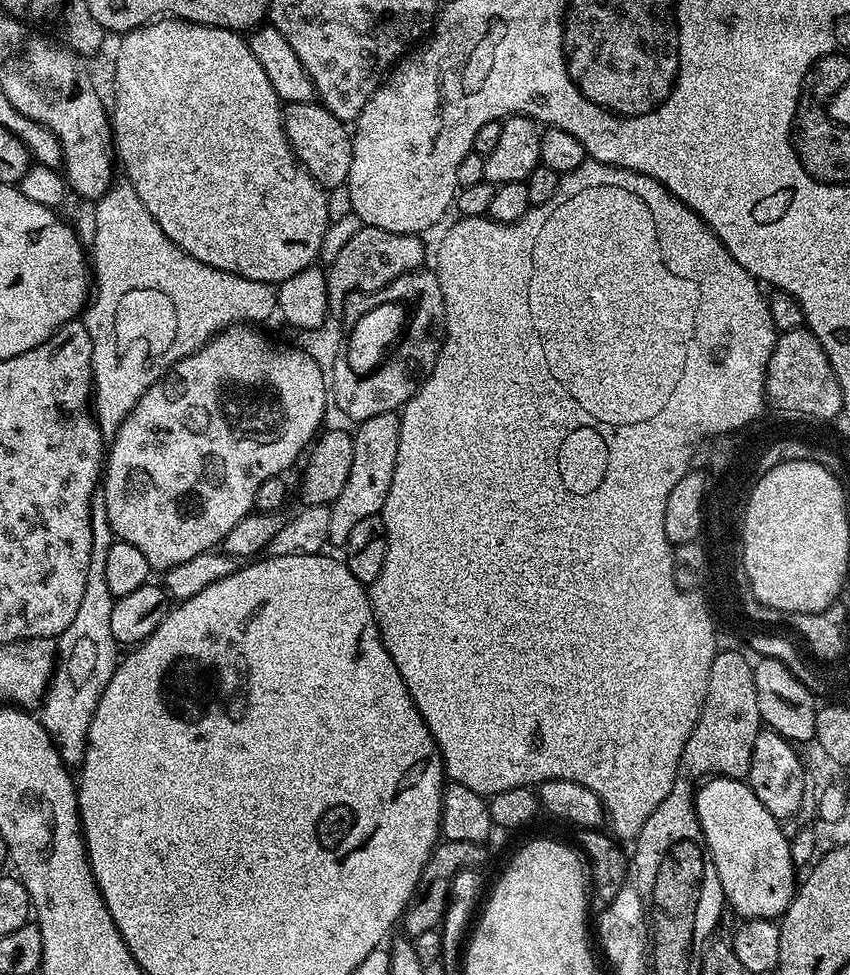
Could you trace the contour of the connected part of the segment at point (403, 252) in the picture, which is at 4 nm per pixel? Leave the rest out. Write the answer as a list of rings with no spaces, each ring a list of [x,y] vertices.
[[[360,227],[354,234],[354,238],[350,238],[346,246],[342,246],[338,258],[334,258],[334,262],[327,265],[329,309],[336,310],[342,307],[348,292],[376,294],[402,274],[423,269],[425,267],[424,244],[420,240],[423,239],[419,235],[394,234],[381,228]]]

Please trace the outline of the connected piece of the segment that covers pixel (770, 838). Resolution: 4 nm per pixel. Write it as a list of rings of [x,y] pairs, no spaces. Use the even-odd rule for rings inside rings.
[[[713,776],[705,779],[704,784],[695,789],[696,817],[700,823],[700,829],[704,835],[704,841],[708,847],[710,858],[714,862],[714,870],[722,882],[725,901],[745,921],[766,919],[775,921],[784,915],[790,906],[792,897],[798,887],[798,875],[796,876],[796,864],[792,861],[792,848],[784,837],[781,821],[775,820],[758,802],[758,794],[744,780],[731,780],[728,776]]]

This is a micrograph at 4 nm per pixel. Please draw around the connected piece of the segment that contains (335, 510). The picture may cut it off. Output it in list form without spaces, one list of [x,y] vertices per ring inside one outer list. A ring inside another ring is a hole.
[[[396,412],[374,414],[374,418],[359,421],[352,441],[354,442],[354,462],[350,462],[350,478],[342,486],[342,494],[330,506],[330,534],[328,544],[343,546],[350,538],[354,526],[362,518],[381,515],[384,511],[386,494],[390,494],[390,482],[394,478],[394,462],[398,462],[398,442],[400,441],[400,418]]]

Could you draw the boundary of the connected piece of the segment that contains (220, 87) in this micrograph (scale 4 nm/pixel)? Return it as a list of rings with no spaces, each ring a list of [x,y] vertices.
[[[161,18],[146,24],[142,28],[135,28],[132,32],[125,32],[119,37],[120,45],[116,48],[116,69],[112,72],[112,80],[116,83],[116,101],[110,104],[110,119],[112,121],[112,138],[114,141],[114,152],[124,163],[124,172],[127,183],[134,186],[134,190],[138,194],[138,198],[142,198],[142,206],[146,206],[146,210],[150,210],[150,214],[154,214],[154,218],[158,222],[158,226],[162,226],[162,230],[168,237],[173,240],[178,247],[185,252],[187,256],[194,257],[198,262],[206,262],[210,266],[214,266],[218,270],[226,270],[238,274],[242,278],[250,278],[258,282],[266,282],[267,284],[278,286],[286,278],[294,278],[294,274],[298,274],[302,270],[313,267],[321,259],[324,250],[324,239],[330,227],[328,219],[328,192],[321,188],[320,183],[310,175],[297,160],[292,152],[292,147],[288,141],[288,135],[284,133],[284,113],[282,111],[282,102],[276,97],[274,86],[270,86],[270,80],[266,78],[266,72],[260,67],[258,60],[254,58],[245,37],[239,31],[230,28],[211,28],[209,24],[191,24],[189,20],[181,20],[179,18]]]

